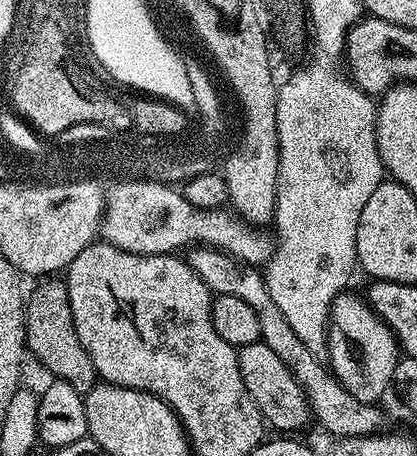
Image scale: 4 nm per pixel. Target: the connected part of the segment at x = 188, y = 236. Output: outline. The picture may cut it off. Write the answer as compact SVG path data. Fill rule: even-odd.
M142 179L142 181L126 181L118 185L114 190L105 194L105 209L102 213L100 237L105 244L114 245L129 253L164 253L167 255L177 254L178 249L183 251L191 247L205 247L218 249L222 253L228 253L245 265L255 267L265 266L266 262L273 256L276 241L273 236L266 234L265 228L251 225L243 217L231 211L229 208L221 209L197 209L188 203L188 199L173 184Z

